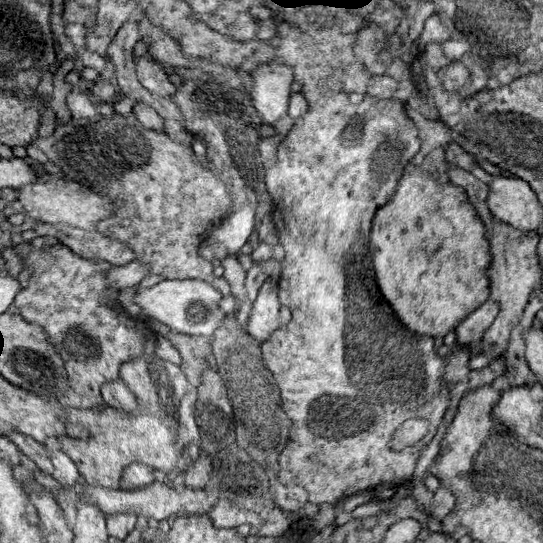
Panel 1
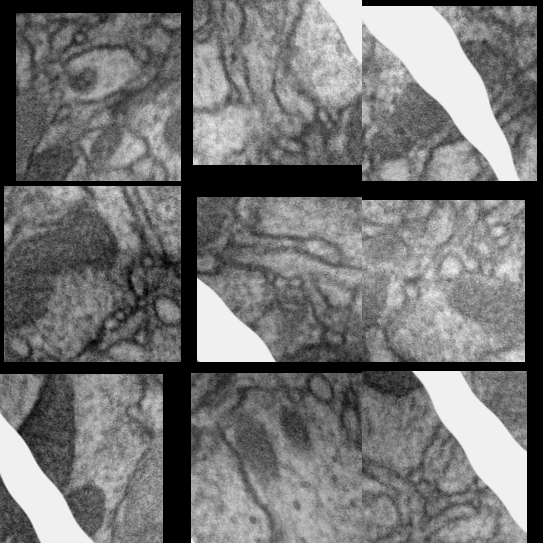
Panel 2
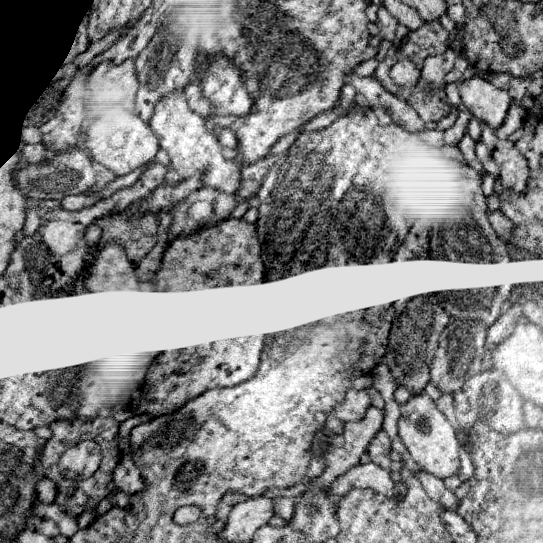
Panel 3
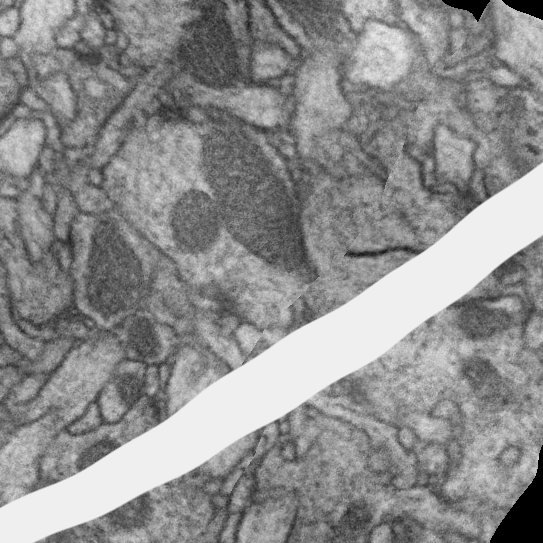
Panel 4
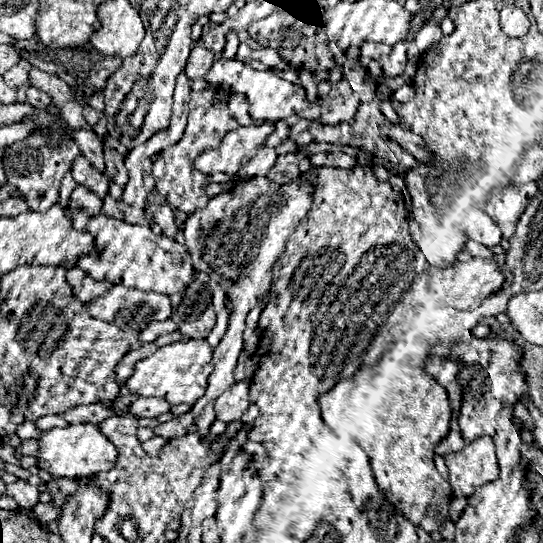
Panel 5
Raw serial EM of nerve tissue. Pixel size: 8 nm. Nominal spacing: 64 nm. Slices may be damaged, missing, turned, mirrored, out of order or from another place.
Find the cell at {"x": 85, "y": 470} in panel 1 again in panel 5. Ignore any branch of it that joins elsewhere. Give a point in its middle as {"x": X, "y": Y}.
{"x": 136, "y": 255}

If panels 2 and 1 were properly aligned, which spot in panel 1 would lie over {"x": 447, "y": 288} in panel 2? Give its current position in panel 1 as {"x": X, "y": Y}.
{"x": 156, "y": 138}

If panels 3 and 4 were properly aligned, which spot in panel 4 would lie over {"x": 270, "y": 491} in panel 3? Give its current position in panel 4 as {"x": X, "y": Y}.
{"x": 412, "y": 416}

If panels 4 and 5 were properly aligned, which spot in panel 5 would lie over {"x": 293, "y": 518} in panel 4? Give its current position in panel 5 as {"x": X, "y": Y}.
{"x": 94, "y": 470}

